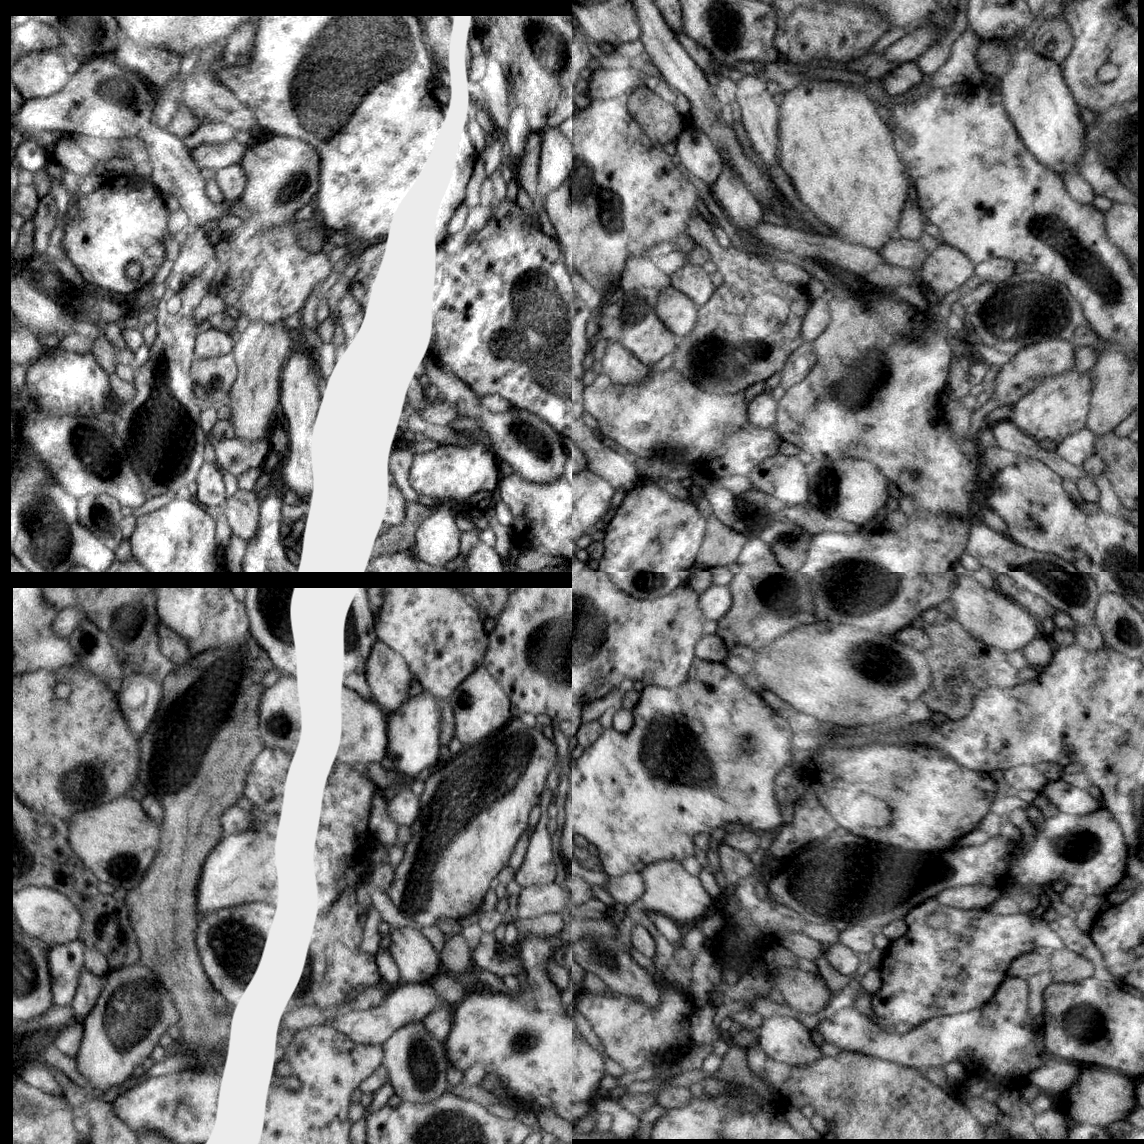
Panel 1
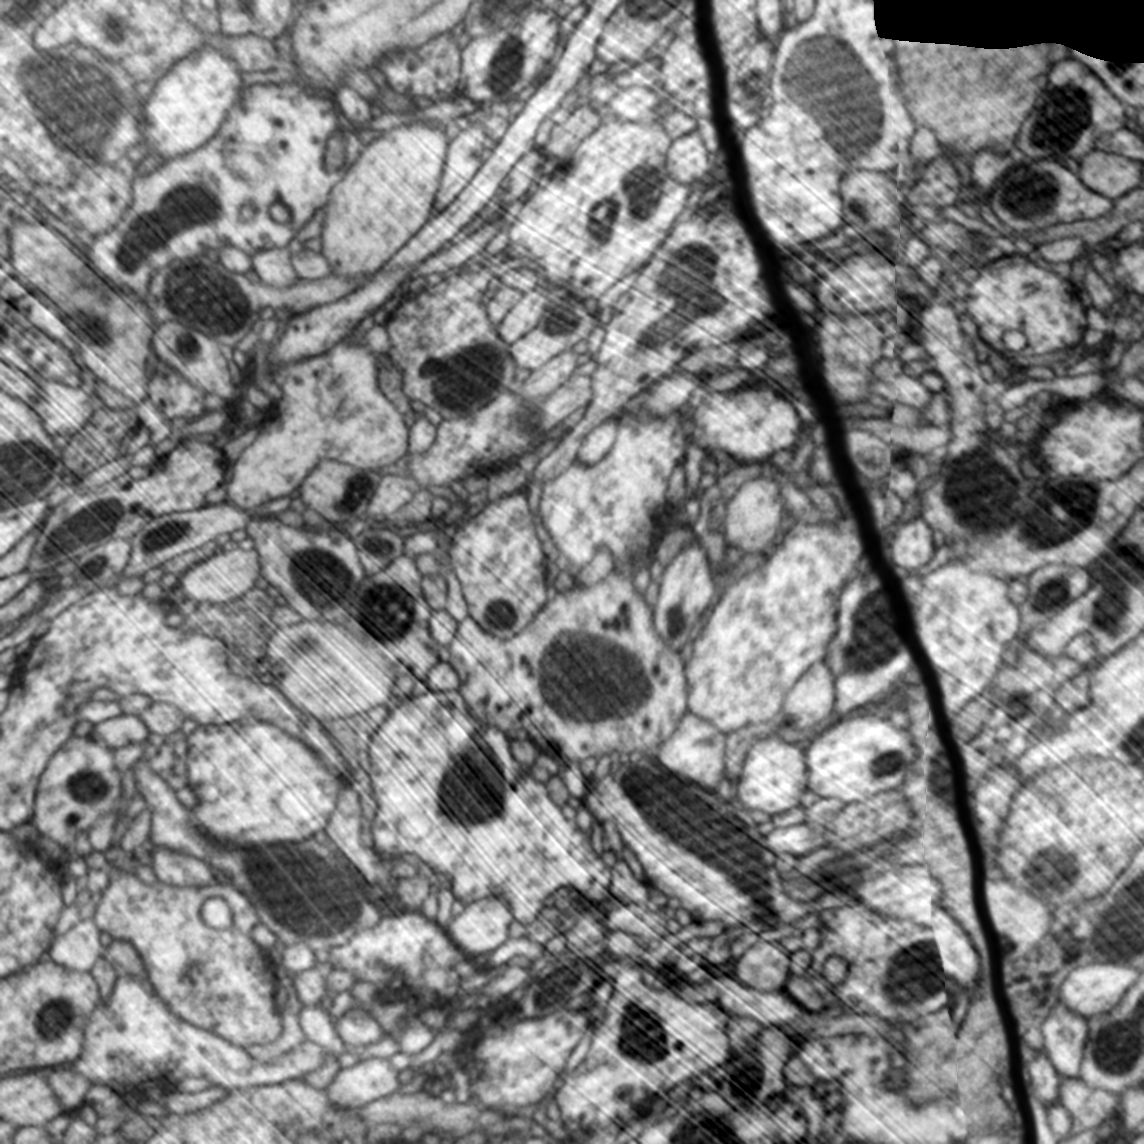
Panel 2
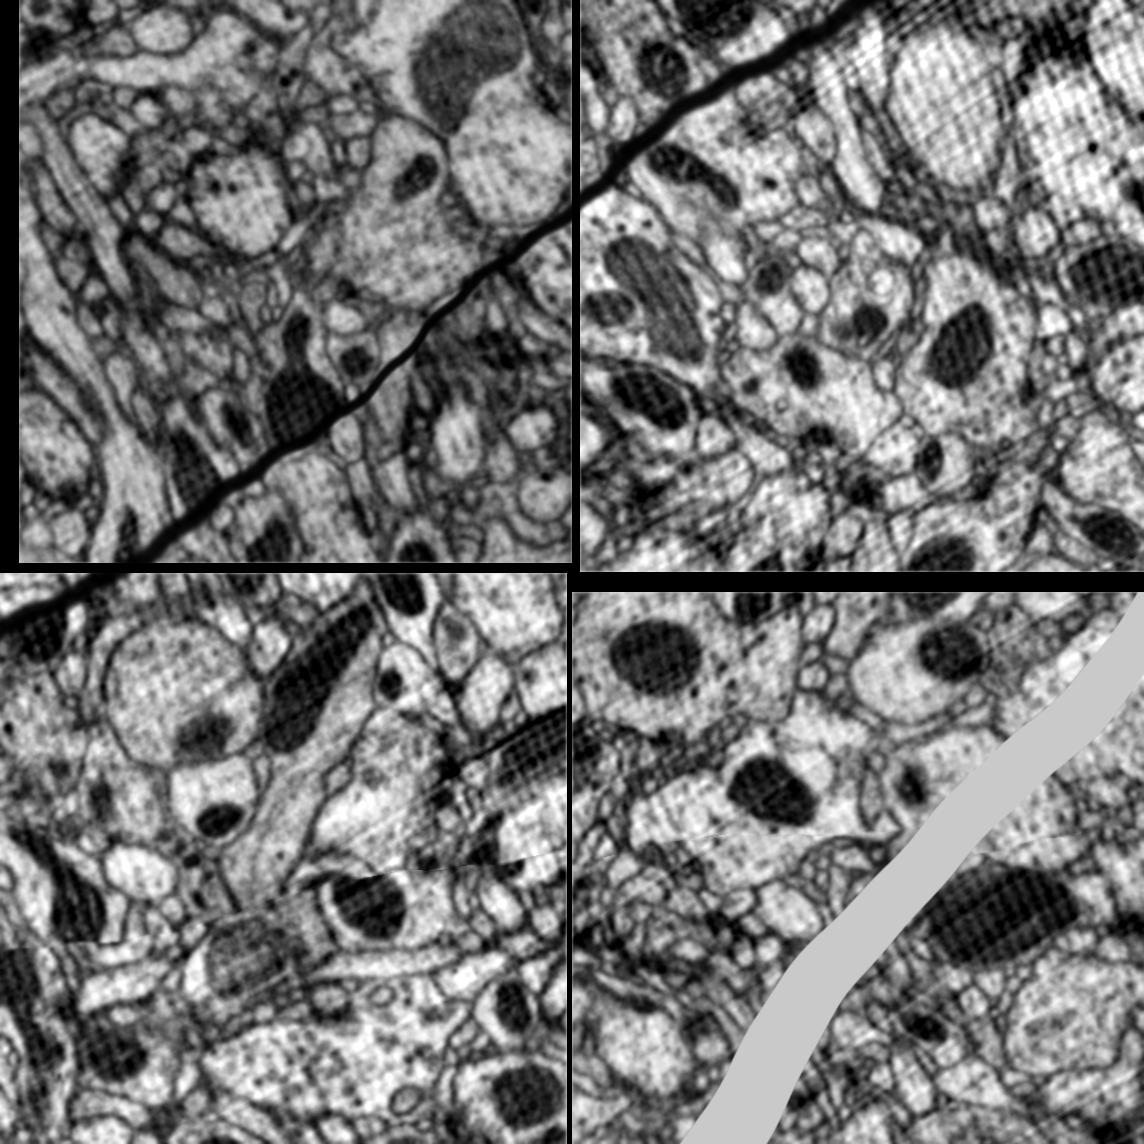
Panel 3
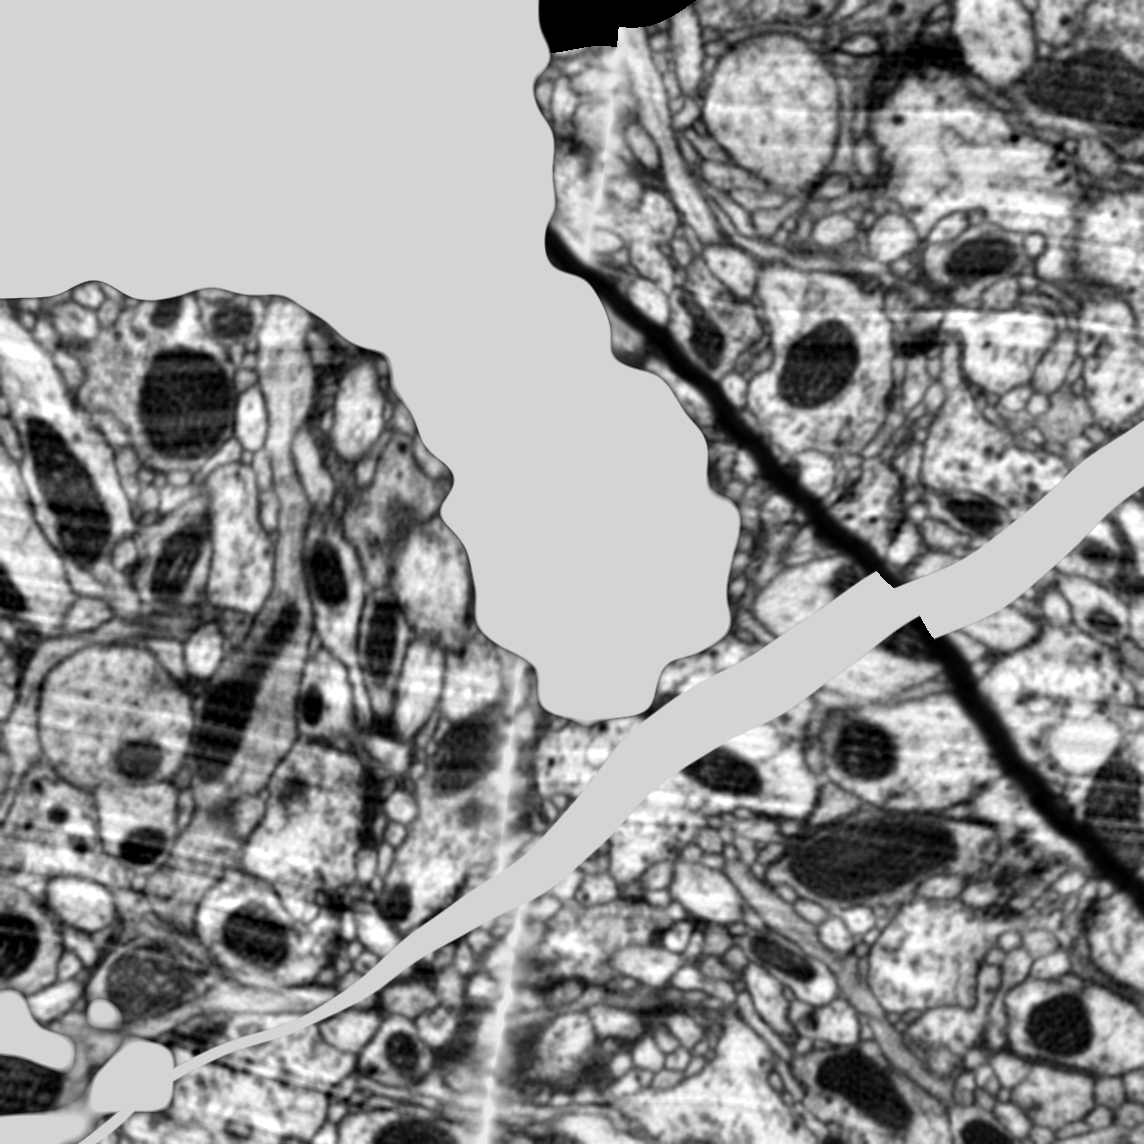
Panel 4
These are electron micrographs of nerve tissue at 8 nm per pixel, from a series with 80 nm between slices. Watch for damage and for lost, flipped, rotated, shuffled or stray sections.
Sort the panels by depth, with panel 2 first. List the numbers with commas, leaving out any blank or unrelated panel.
2, 1, 3, 4

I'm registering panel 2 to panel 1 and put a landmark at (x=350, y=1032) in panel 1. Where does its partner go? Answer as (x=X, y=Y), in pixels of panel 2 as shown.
(x=837, y=1031)

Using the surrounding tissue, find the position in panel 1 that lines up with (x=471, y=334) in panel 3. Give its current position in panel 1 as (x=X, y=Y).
(x=318, y=368)

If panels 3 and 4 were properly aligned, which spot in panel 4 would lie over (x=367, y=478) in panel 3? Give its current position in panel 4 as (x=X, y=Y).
(x=270, y=462)

